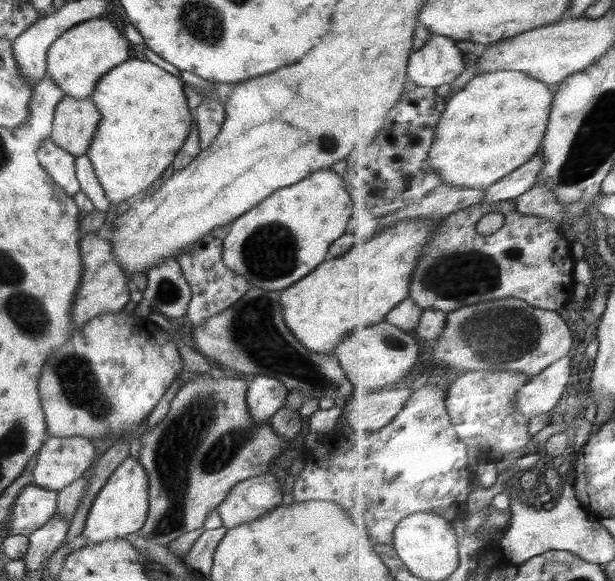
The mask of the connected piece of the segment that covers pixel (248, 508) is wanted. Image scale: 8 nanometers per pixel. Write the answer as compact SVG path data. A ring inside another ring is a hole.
M271 472L237 482L218 505L224 528L230 529L266 514L282 502L284 488Z

